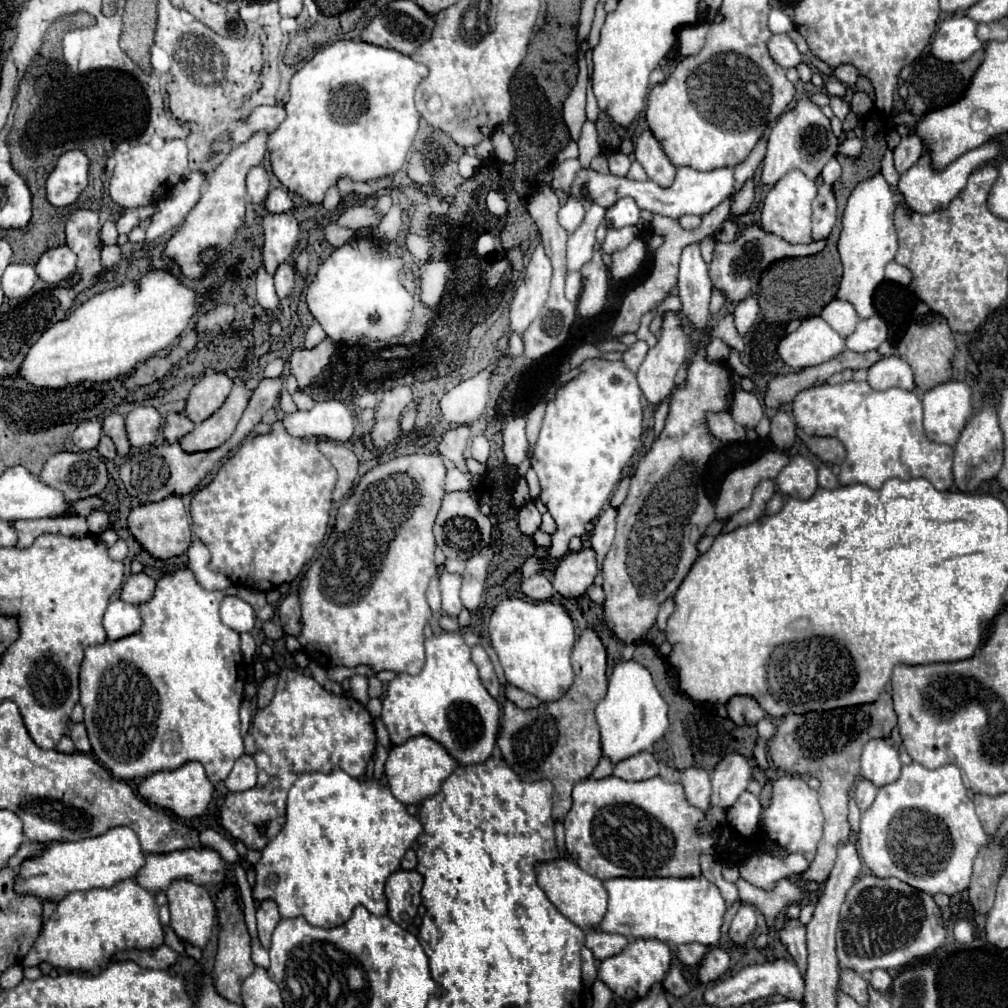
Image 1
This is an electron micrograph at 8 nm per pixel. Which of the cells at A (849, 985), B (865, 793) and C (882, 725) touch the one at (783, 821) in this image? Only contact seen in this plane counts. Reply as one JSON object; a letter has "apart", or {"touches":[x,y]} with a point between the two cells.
{"A":"apart","B":"apart","C":{"touches":[822,825]}}

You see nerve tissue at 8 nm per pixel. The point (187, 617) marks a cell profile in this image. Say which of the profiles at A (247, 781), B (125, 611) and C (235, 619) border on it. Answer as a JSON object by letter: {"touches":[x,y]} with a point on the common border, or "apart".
{"A":{"touches":[233,765]},"B":{"touches":[134,631]},"C":{"touches":[221,618]}}

